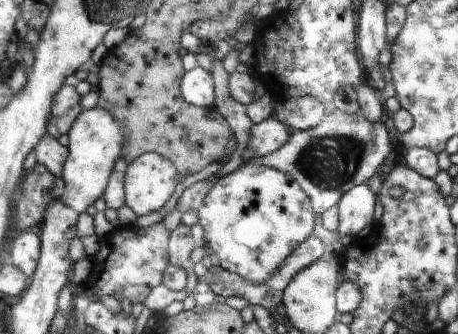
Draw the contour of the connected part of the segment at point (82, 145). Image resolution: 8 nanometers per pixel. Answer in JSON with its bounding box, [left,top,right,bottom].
[57,107,123,215]

